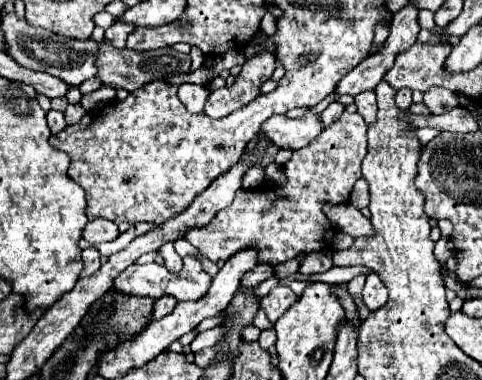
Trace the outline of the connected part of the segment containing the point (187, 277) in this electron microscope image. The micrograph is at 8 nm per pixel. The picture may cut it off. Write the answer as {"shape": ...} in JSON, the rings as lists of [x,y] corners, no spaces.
{"shape":[[[186,257],[184,267],[180,273],[170,273],[166,271],[164,265],[158,263],[148,263],[148,265],[130,265],[124,269],[112,283],[112,293],[124,293],[130,297],[150,297],[150,299],[160,299],[164,295],[172,295],[176,301],[194,301],[198,297],[206,295],[206,289],[210,289],[210,275],[204,273],[200,261],[196,257]]]}

